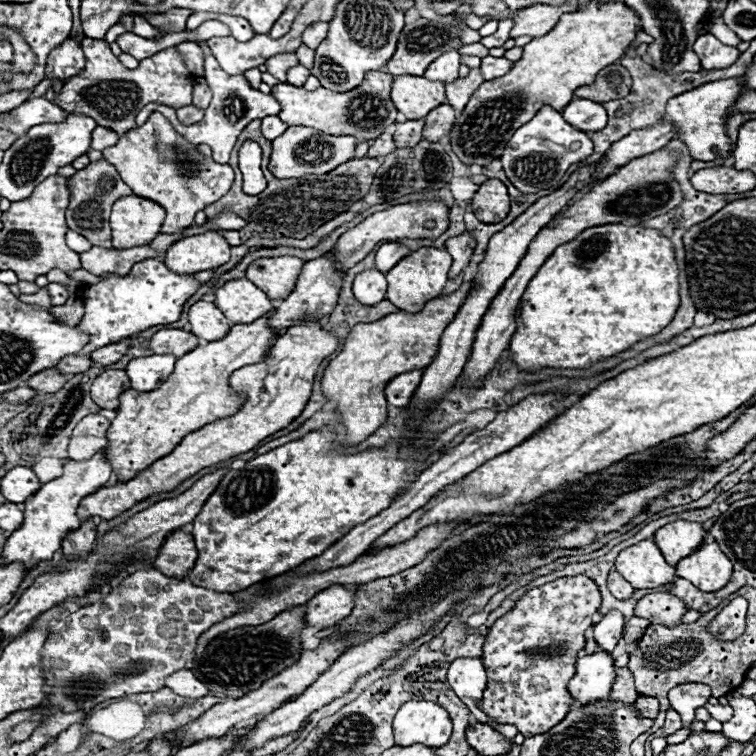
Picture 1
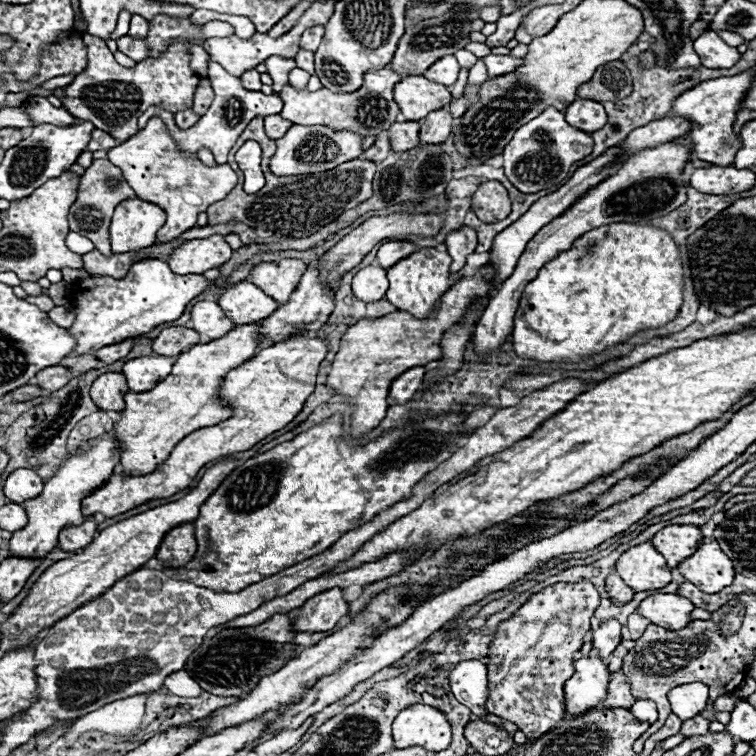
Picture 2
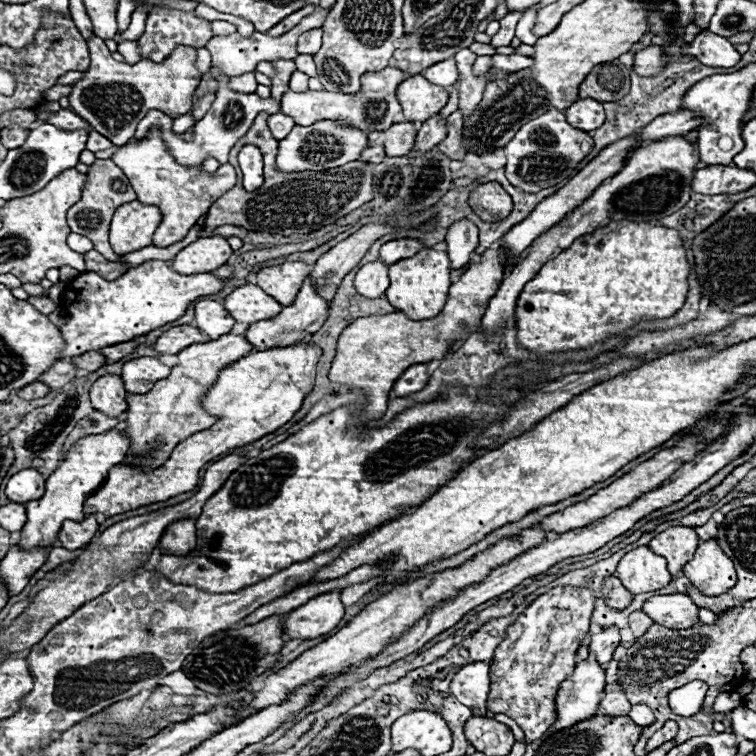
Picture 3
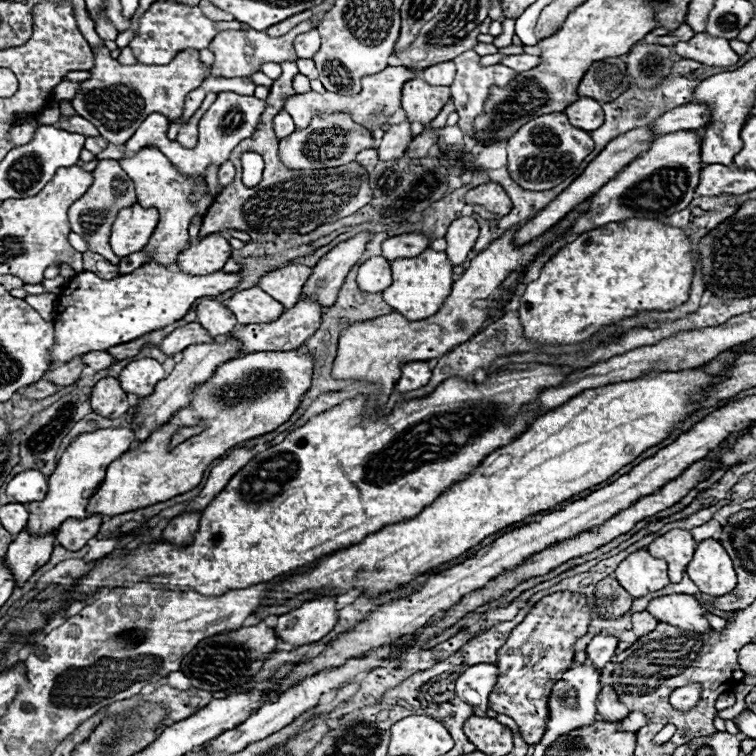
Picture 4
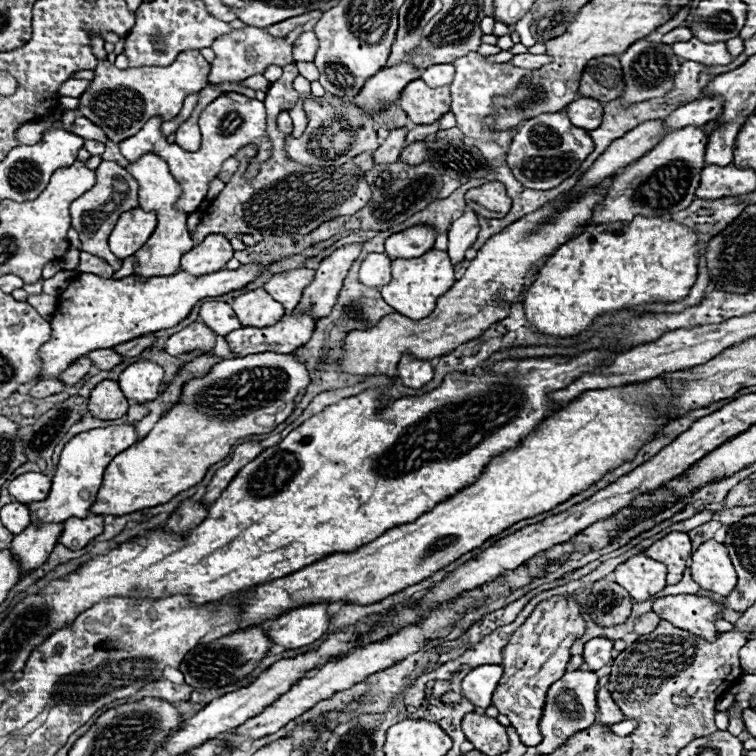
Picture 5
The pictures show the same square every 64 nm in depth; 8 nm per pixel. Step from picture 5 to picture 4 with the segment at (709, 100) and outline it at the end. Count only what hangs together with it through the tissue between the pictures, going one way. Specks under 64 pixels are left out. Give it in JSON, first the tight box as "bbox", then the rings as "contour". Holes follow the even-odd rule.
{"bbox":[652,102,712,134],"contour":[[[688,102],[660,116],[652,124],[652,130],[656,134],[670,134],[678,130],[698,130],[710,122],[710,116],[712,116],[712,110],[706,104]]]}

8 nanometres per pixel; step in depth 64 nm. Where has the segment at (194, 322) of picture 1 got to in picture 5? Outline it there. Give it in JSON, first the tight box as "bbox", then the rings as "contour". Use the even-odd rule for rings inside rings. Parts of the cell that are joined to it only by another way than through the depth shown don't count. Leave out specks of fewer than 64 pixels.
{"bbox":[200,302,242,336],"contour":[[[204,302],[200,308],[200,316],[208,328],[218,332],[218,336],[226,336],[234,328],[242,326],[228,302]]]}

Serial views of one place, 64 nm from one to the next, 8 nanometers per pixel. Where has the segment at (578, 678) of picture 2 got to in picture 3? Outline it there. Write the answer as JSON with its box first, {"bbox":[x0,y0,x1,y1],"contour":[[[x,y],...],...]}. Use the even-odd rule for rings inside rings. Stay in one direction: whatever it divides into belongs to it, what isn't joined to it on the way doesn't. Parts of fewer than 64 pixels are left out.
{"bbox":[548,658,604,736],"contour":[[[592,658],[582,660],[576,664],[574,672],[560,684],[558,690],[560,692],[554,698],[558,706],[558,720],[552,724],[548,736],[596,714],[600,694],[604,692],[604,670]]]}

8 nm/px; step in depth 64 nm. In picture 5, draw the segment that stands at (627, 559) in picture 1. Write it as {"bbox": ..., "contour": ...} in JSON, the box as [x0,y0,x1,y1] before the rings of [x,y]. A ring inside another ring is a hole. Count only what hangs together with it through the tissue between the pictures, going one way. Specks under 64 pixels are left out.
{"bbox":[614,554,666,602],"contour":[[[638,554],[614,570],[614,580],[630,594],[634,602],[646,602],[666,586],[666,566]]]}

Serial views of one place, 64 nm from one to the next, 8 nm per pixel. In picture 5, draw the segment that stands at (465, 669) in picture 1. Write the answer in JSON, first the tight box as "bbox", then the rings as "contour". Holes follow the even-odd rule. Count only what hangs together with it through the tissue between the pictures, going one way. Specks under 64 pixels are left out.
{"bbox":[462,664,502,708],"contour":[[[484,664],[474,668],[464,680],[462,680],[462,694],[478,708],[488,708],[492,702],[494,688],[498,686],[498,680],[502,678],[502,666],[496,664]]]}

